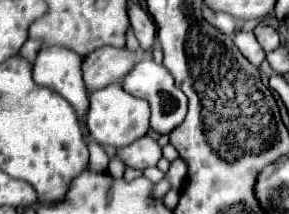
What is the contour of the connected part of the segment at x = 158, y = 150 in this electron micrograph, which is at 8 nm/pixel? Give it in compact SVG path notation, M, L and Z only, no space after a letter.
M144 135L142 139L134 141L128 147L122 147L118 151L118 157L134 169L146 169L146 167L156 167L158 159L162 157L162 147L158 141L150 135Z

